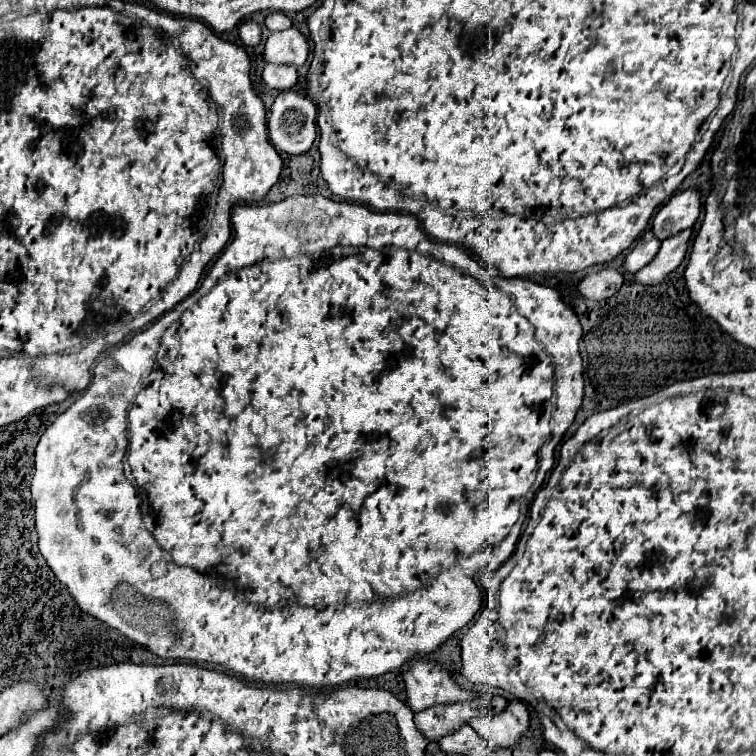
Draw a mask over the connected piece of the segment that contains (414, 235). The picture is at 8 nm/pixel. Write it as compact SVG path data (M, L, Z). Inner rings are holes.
M313 194L291 196L273 204L237 204L231 212L231 222L235 230L233 242L225 246L225 252L219 254L199 288L189 298L177 304L171 312L161 314L161 318L147 322L140 330L127 334L119 328L117 332L97 336L87 344L89 348L101 348L91 384L77 402L55 418L35 450L31 494L35 500L39 550L59 582L67 586L87 614L117 628L121 634L143 644L161 658L223 664L248 682L271 686L293 683L307 689L316 686L333 689L349 680L381 676L401 668L405 660L433 652L480 610L481 590L475 575L483 568L494 571L503 564L503 560L495 560L495 554L501 554L498 543L517 522L521 500L531 484L535 482L531 488L533 492L542 487L553 466L555 446L581 408L581 324L577 314L563 304L557 290L527 278L507 280L495 276L491 282L496 288L481 288L487 284L487 276L491 276L491 268L487 268L489 264L467 248L429 238L423 228L419 228L417 218L409 214L373 212L361 204L329 200ZM163 550L169 552L175 562L169 560Z

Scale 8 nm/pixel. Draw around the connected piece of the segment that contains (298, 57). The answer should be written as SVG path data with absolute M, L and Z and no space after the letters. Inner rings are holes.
M297 28L273 32L265 42L265 60L267 62L289 64L289 66L301 68L307 62L307 56L309 56L307 38Z

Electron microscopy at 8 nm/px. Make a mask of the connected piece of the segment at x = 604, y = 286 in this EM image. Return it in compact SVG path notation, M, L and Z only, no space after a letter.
M603 268L597 272L587 274L577 286L575 290L589 300L605 300L609 296L613 296L623 284L623 274L615 268Z

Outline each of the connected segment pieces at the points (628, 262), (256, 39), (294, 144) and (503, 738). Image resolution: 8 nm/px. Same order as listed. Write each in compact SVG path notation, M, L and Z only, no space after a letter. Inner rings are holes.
M647 230L647 232L643 234L643 238L639 240L639 244L625 256L625 260L623 260L623 272L631 276L631 274L635 274L637 270L641 270L645 264L649 264L649 262L653 260L653 256L657 254L659 244L661 244L661 242L653 236L653 232Z
M247 20L239 26L239 38L245 46L257 46L261 42L261 26L253 20Z
M283 90L269 116L269 138L277 150L287 154L305 154L317 136L317 106L307 96L293 90Z
M507 700L507 706L495 716L477 716L469 726L495 746L513 746L529 726L529 712L521 700Z

